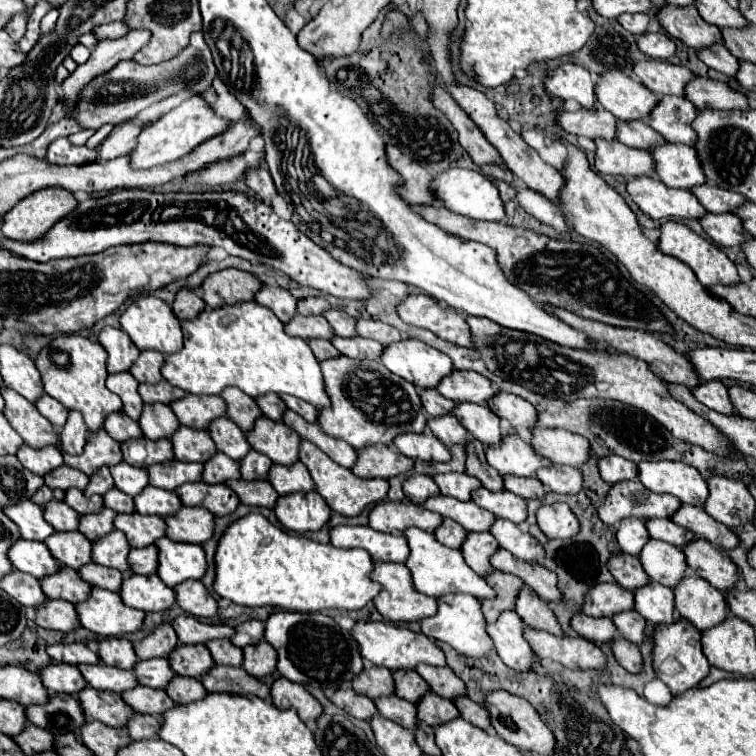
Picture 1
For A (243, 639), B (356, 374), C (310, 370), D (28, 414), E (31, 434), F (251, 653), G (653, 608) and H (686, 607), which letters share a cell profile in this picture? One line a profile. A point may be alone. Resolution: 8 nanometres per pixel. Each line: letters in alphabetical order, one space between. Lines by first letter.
A
B
C
D E
F
G
H

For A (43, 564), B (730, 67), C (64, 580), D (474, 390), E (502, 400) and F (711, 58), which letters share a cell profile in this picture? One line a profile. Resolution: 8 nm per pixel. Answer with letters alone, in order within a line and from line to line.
A
B F
C
D
E

